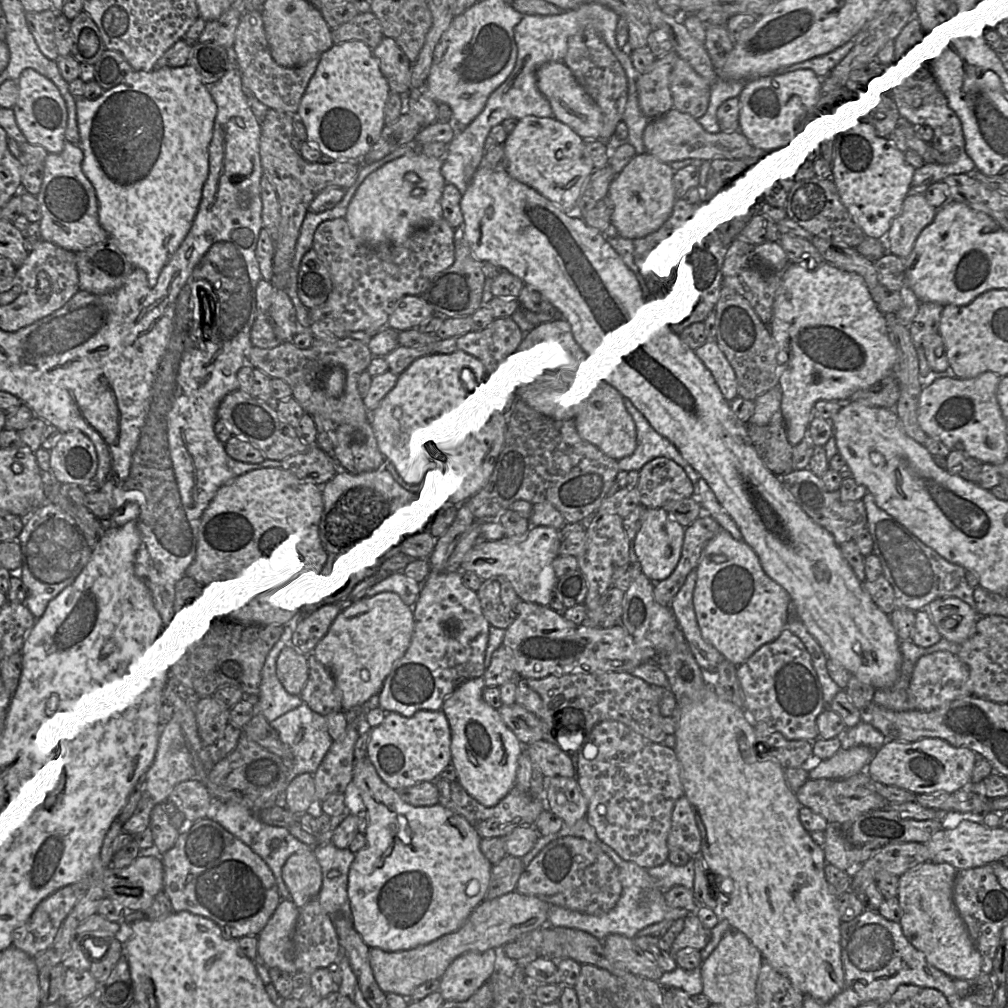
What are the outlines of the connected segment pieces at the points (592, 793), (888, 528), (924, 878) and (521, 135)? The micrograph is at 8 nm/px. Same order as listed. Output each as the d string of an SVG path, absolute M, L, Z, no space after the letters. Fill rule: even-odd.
M606 720L592 728L574 754L577 757L575 779L588 806L585 818L595 829L598 838L622 859L640 867L653 868L667 861L667 838L671 829L673 807L684 795L680 764L675 750L663 743L652 742L619 721Z
M867 492L862 501L867 514L867 528L873 541L873 554L882 565L883 576L894 590L896 609L908 609L914 612L922 609L939 598L956 597L976 609L973 598L974 589L965 576L965 569L950 563L935 550L926 546L894 517L878 507L874 496Z
M928 861L899 876L897 898L902 909L900 925L904 936L924 954L929 964L952 979L973 982L982 973L982 957L954 904L956 873L956 868L949 863Z
M527 116L507 136L504 152L509 162L508 174L513 179L537 191L568 216L581 218L579 199L594 170L585 140L577 133L554 117Z

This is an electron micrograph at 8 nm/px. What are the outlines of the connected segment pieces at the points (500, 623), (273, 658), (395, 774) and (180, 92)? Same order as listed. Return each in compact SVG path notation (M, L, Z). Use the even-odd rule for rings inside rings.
M493 576L482 580L477 595L483 615L492 626L506 629L514 622L521 598L505 578Z
M287 627L285 633L282 633L280 638L275 643L275 649L270 650L264 661L262 668L262 679L258 691L258 702L255 706L255 712L261 713L269 722L272 722L277 717L284 713L298 707L302 703L301 694L293 695L290 694L281 684L277 676L277 658L281 649L288 643L291 642L293 635L293 627Z
M419 710L405 716L386 712L383 722L371 730L367 757L380 778L392 789L435 781L451 763L451 730L445 713L442 710Z
M190 65L182 67L162 67L151 71L132 71L115 87L106 90L95 100L85 98L76 100L77 123L79 129L79 146L84 153L82 170L93 185L98 200L98 217L100 225L109 234L119 249L126 255L134 267L143 269L151 288L155 287L159 275L171 256L177 251L186 237L198 211L204 184L209 175L209 146L213 138L217 105L201 76Z

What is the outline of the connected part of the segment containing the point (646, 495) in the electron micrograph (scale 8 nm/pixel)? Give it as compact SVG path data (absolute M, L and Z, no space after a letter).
M665 456L652 458L638 470L636 487L645 508L660 508L667 501L694 496L694 486L683 468Z

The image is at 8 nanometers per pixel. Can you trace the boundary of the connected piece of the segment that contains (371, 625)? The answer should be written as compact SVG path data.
M368 587L343 603L314 648L316 658L327 667L342 692L342 709L366 706L380 692L394 663L407 651L414 630L413 605L385 587Z

